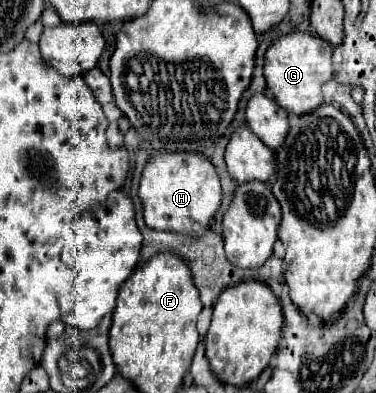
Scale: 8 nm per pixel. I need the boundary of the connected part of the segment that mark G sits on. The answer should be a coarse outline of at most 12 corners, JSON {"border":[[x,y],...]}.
{"border":[[288,32],[264,56],[264,78],[292,114],[322,106],[332,46]]}

